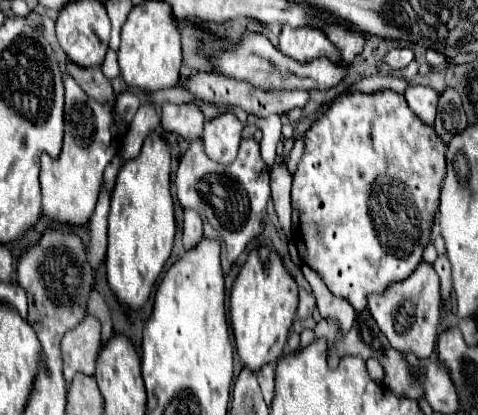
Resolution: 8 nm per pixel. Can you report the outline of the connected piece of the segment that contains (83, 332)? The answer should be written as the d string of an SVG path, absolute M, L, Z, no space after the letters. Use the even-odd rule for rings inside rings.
M86 315L82 325L68 331L62 339L62 359L64 359L64 377L70 383L76 373L94 375L96 357L100 351L100 323Z

